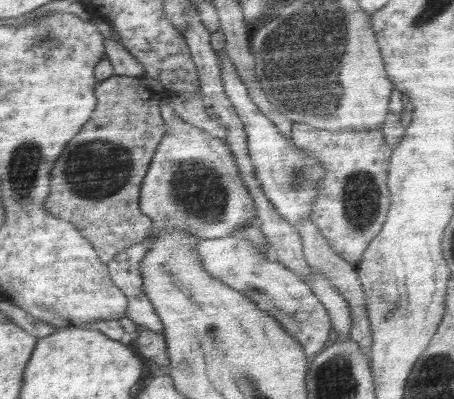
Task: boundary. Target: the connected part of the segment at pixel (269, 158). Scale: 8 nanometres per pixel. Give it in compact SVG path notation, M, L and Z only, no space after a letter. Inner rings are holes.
M224 50L217 53L220 76L224 92L235 108L247 135L248 155L254 163L254 175L260 181L260 187L264 189L264 195L270 199L270 203L276 207L276 211L288 219L288 223L298 230L298 225L304 219L310 219L312 214L312 202L316 198L316 186L322 178L322 168L314 158L310 158L302 148L298 148L292 139L285 138L278 127L270 121L258 109L248 95L248 87L240 81L236 67ZM302 218L302 220L300 220Z

